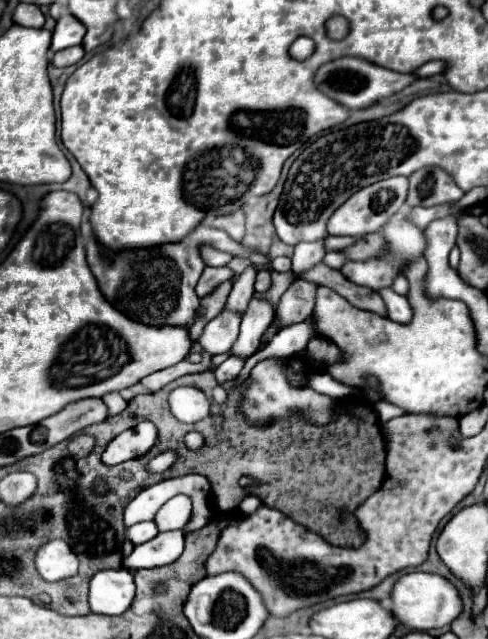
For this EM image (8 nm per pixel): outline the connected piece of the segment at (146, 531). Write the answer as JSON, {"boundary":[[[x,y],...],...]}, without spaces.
{"boundary":[[[139,522],[131,528],[127,528],[127,540],[133,544],[133,546],[139,546],[139,544],[145,544],[147,540],[151,540],[153,536],[157,536],[157,526],[155,522]]]}

